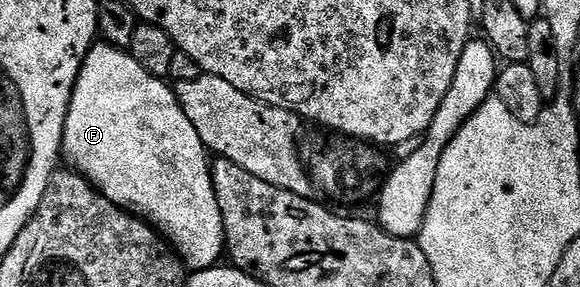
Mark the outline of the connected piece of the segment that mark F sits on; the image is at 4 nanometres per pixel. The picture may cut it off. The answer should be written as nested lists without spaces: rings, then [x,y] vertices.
[[[96,44],[89,50],[70,100],[70,108],[66,116],[66,128],[64,129],[62,154],[66,162],[68,158],[67,165],[77,174],[81,174],[99,194],[106,196],[106,200],[110,200],[116,206],[123,206],[129,214],[144,219],[153,229],[159,230],[163,237],[176,249],[181,261],[189,271],[209,270],[221,261],[226,250],[224,244],[225,226],[222,224],[218,200],[214,196],[210,155],[205,150],[198,132],[194,132],[194,124],[190,124],[190,120],[186,120],[186,112],[182,112],[182,108],[178,104],[175,89],[165,79],[155,78],[150,72],[146,72],[146,68],[142,68],[142,64],[138,64],[138,60],[134,60],[134,56],[129,51],[119,50],[107,44]]]

